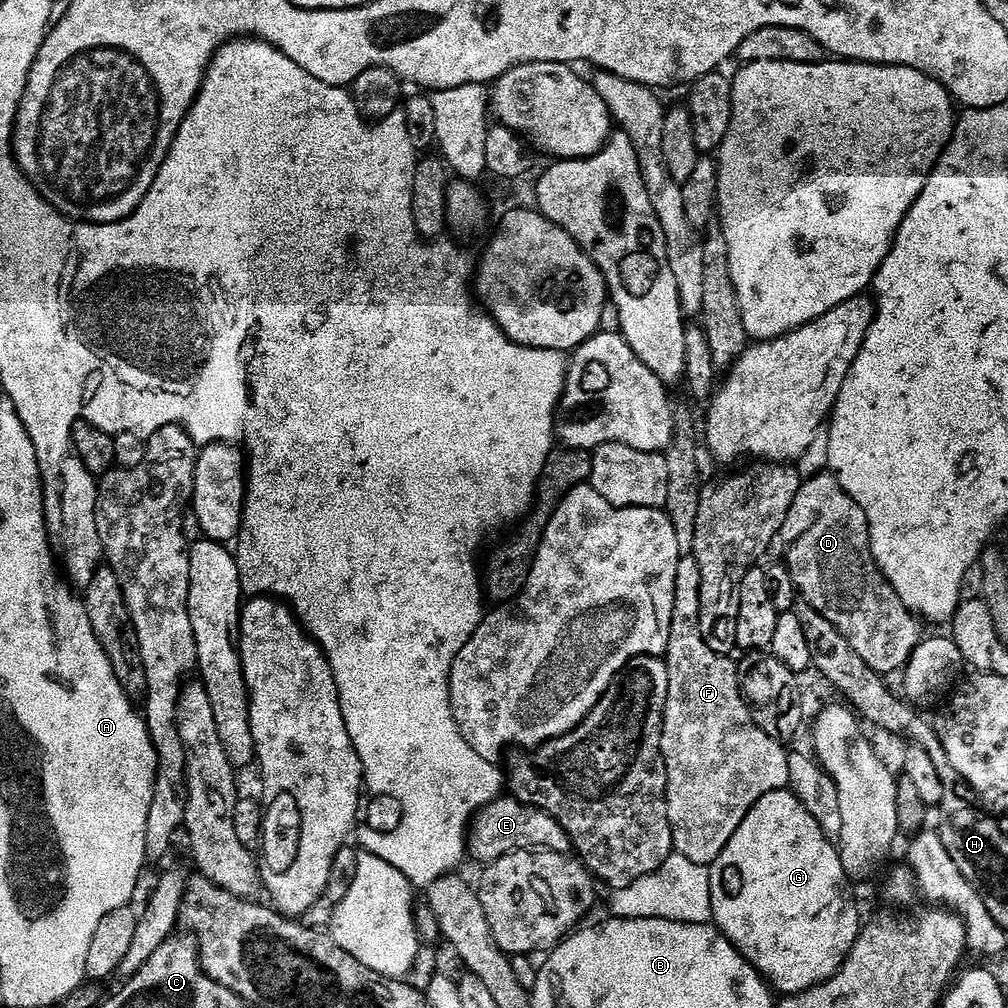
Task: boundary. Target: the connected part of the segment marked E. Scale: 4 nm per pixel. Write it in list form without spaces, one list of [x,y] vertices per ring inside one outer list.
[[[501,798],[490,802],[481,812],[472,817],[468,829],[467,855],[481,860],[481,865],[492,864],[498,858],[509,856],[515,852],[531,852],[533,850],[547,850],[549,852],[573,851],[572,840],[562,830],[562,826],[550,814],[533,804],[523,804],[515,798]]]

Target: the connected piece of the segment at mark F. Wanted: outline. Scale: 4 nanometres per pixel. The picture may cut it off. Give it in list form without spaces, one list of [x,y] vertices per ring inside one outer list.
[[[695,555],[681,556],[678,578],[674,578],[674,618],[670,626],[670,642],[666,659],[670,674],[670,690],[664,711],[662,758],[668,775],[668,817],[672,827],[672,847],[695,864],[710,866],[726,850],[730,838],[742,826],[746,814],[766,794],[782,792],[789,787],[789,749],[754,722],[752,709],[744,698],[742,672],[735,659],[714,654],[700,629],[702,606],[702,570]]]

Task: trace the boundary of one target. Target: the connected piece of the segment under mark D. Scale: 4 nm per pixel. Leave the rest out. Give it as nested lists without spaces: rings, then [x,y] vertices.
[[[821,474],[811,479],[805,479],[800,486],[798,498],[794,498],[794,506],[784,523],[782,540],[788,543],[788,560],[786,567],[796,583],[797,593],[802,597],[807,607],[818,610],[826,622],[830,622],[854,646],[858,658],[870,666],[870,670],[881,674],[899,673],[908,663],[912,651],[920,645],[922,633],[921,621],[915,614],[909,612],[907,606],[898,598],[894,586],[882,574],[872,556],[872,543],[866,510],[842,490],[835,475]]]

